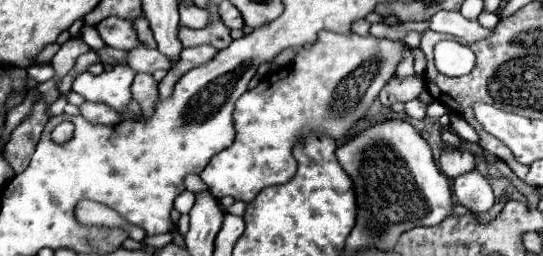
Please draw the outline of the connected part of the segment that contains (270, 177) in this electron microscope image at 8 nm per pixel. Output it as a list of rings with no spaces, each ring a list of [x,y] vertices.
[[[321,32],[319,42],[311,48],[297,50],[297,62],[291,66],[279,68],[267,74],[257,88],[245,92],[235,106],[233,124],[235,124],[235,140],[229,148],[221,150],[211,158],[205,170],[199,174],[207,184],[211,194],[221,200],[223,196],[233,196],[235,200],[251,202],[263,188],[273,184],[285,184],[297,172],[297,160],[293,158],[293,146],[307,134],[325,134],[333,140],[343,140],[347,132],[365,118],[369,106],[377,98],[379,90],[387,80],[395,74],[397,64],[401,62],[403,44],[375,38],[375,36],[343,36],[333,32]]]

